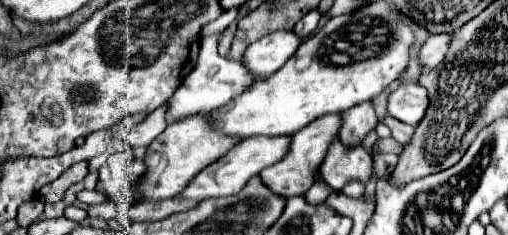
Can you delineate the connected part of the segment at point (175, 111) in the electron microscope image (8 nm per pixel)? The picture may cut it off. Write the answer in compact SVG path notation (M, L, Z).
M208 35L202 39L200 47L200 63L186 75L182 85L172 93L172 97L166 101L166 121L180 121L198 113L210 113L214 107L222 107L222 103L228 103L242 87L248 87L254 77L250 77L248 69L240 61L230 61L218 55L218 35Z

